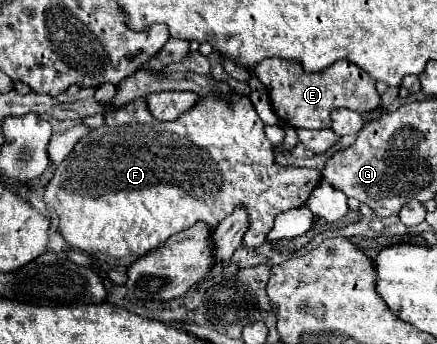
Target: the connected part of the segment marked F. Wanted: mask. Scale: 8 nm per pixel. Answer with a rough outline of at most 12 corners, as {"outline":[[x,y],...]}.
{"outline":[[246,97],[176,121],[104,115],[44,201],[62,237],[128,267],[244,207],[246,249],[302,207]]}

